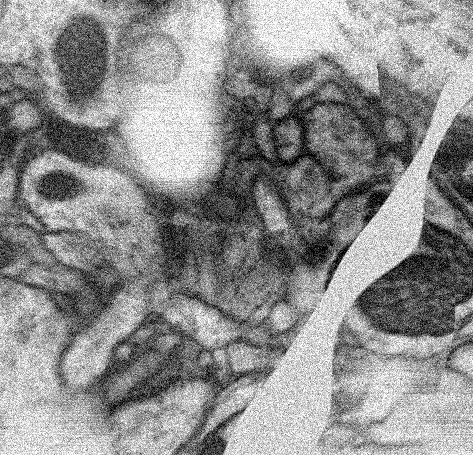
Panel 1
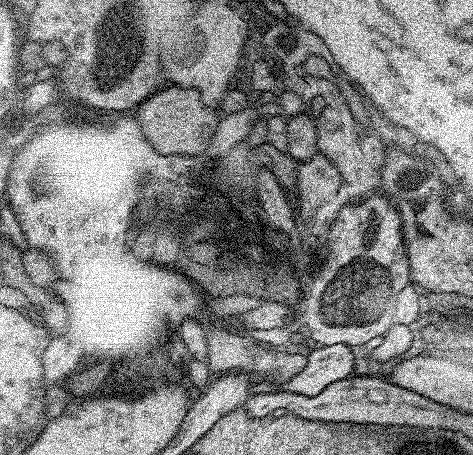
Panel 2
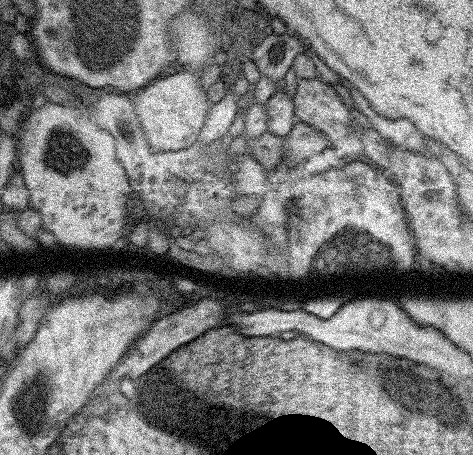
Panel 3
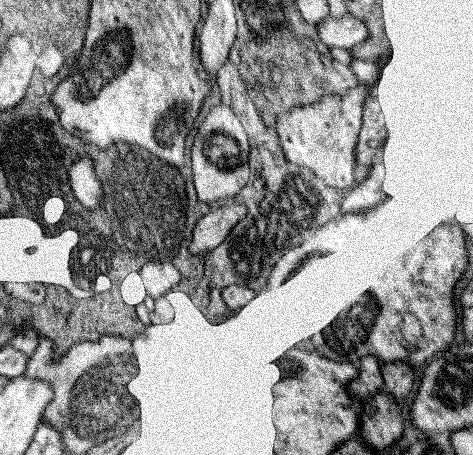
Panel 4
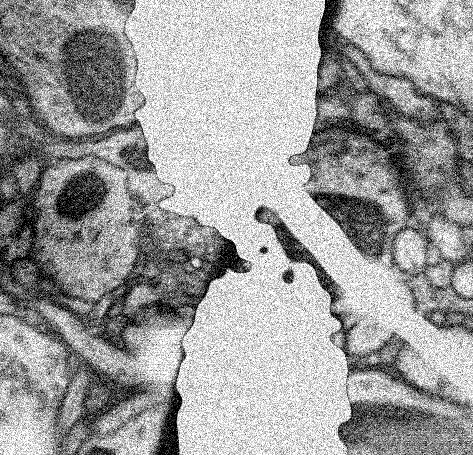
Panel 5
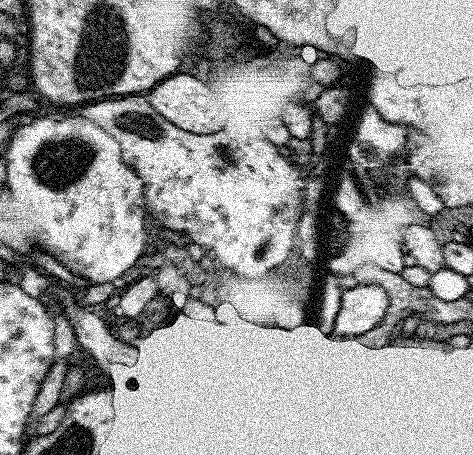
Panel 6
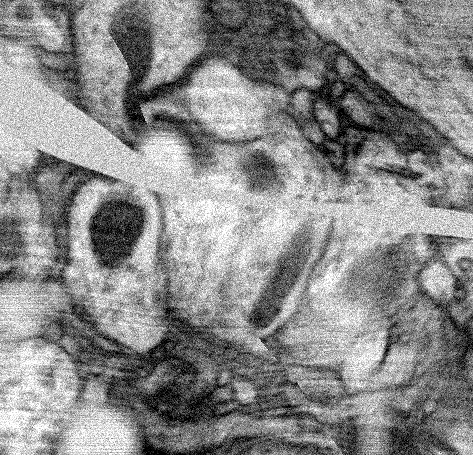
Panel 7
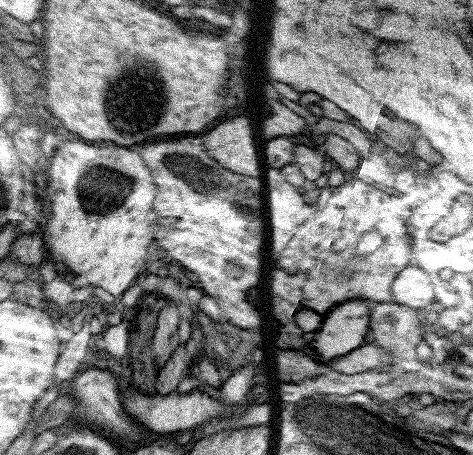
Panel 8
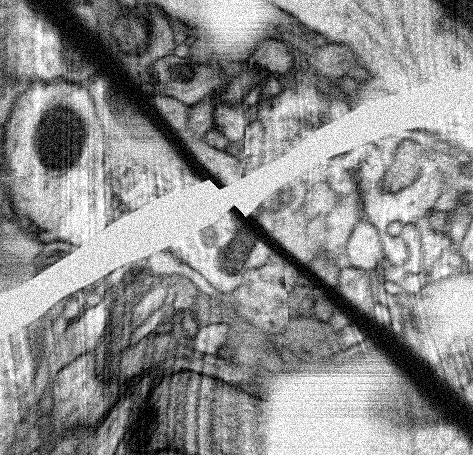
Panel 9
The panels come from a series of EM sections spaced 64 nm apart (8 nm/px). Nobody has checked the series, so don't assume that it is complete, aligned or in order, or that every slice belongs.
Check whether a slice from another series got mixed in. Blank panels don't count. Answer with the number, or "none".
4

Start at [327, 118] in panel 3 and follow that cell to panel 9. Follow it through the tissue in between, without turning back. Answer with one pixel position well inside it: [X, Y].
[270, 53]

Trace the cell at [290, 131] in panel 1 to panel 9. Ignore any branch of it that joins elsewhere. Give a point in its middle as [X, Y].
[230, 120]

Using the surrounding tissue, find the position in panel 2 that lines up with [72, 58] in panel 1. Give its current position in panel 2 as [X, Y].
[113, 37]

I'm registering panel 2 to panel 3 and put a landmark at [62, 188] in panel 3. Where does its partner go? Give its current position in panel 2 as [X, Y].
[57, 219]

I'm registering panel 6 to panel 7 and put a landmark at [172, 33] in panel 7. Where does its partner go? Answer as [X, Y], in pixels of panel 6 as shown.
[146, 53]

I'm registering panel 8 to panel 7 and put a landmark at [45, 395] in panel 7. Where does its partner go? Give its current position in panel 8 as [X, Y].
[27, 358]

